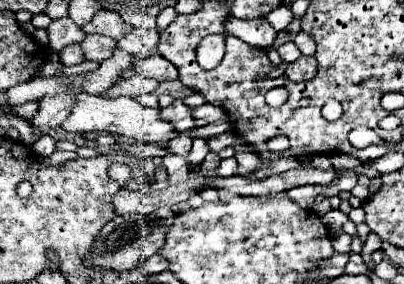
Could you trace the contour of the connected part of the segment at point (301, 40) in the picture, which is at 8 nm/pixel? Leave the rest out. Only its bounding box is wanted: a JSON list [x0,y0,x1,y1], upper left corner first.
[295,33,315,55]

